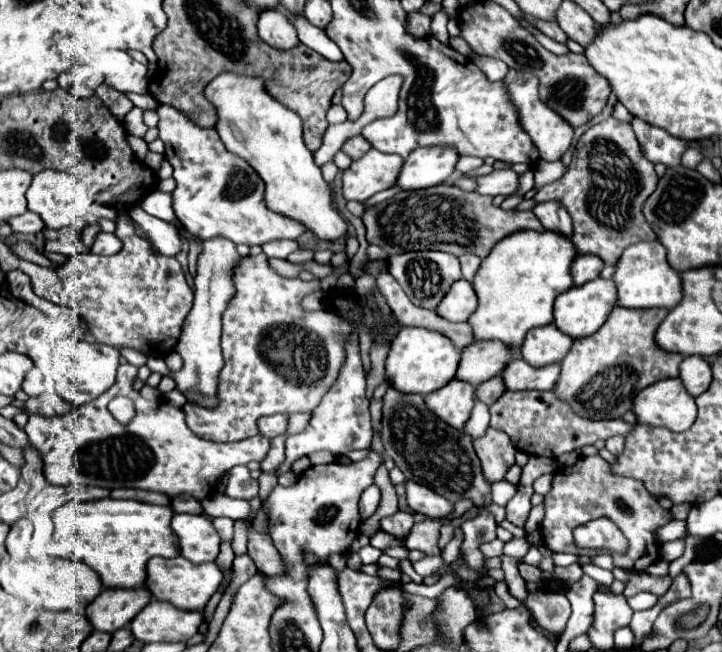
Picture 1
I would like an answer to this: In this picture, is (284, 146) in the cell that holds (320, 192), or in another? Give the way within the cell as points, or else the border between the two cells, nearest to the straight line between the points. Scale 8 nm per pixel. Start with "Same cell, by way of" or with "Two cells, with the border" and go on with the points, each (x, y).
Same cell, by way of (299, 170)

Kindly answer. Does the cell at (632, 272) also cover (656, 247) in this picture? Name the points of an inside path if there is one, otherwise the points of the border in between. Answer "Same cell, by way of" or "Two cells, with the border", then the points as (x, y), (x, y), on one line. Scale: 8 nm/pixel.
Same cell, by way of (648, 263)

